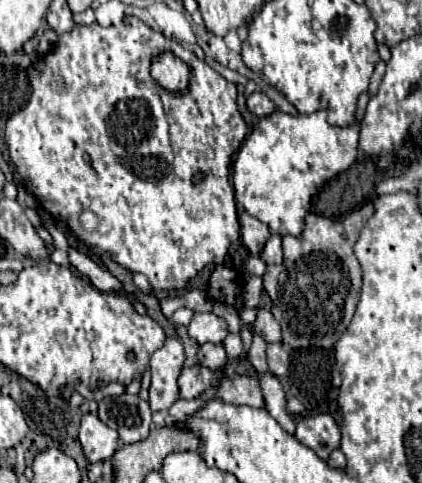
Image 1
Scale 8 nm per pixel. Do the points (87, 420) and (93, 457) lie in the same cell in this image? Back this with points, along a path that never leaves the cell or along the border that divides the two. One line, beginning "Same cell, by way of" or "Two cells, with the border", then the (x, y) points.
Same cell, by way of (97, 436), (96, 455)

